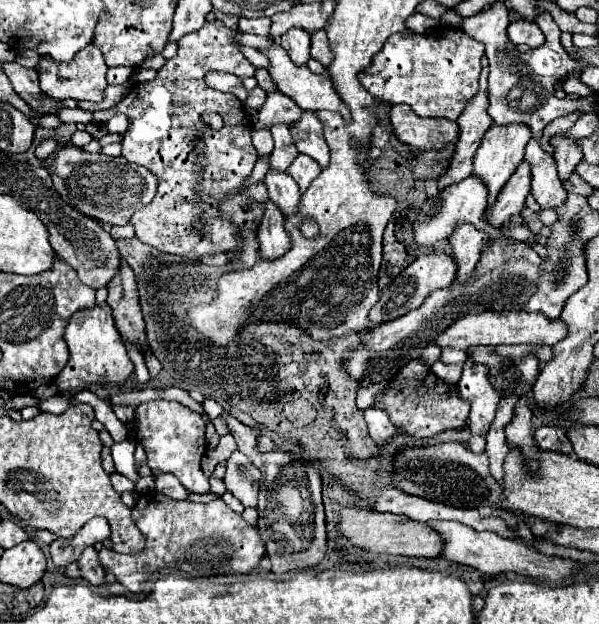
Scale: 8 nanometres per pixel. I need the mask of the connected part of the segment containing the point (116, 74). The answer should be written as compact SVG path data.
M112 66L108 68L108 84L122 84L130 78L132 74L132 68L124 68L124 66Z

